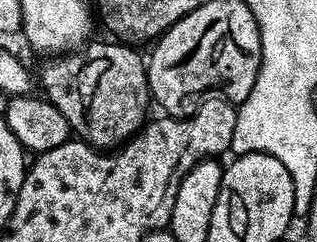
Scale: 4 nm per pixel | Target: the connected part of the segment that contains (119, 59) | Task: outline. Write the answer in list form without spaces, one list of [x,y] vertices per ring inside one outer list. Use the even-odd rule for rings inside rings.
[[[120,40],[109,42],[93,42],[54,57],[41,70],[39,86],[42,86],[44,97],[48,98],[63,116],[67,116],[70,131],[80,141],[88,142],[102,152],[112,151],[114,148],[126,143],[147,121],[151,95],[149,92],[149,71],[144,57],[136,54],[132,45]]]

